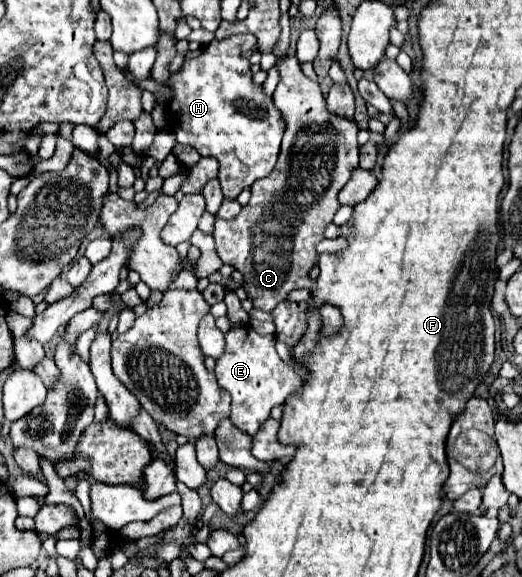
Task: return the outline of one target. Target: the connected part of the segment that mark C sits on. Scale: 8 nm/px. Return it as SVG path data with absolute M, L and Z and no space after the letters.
M277 58L279 84L273 92L273 102L285 118L285 134L281 142L281 154L275 170L257 182L253 182L253 194L249 204L241 208L241 214L233 220L223 220L215 216L213 238L217 254L223 264L231 264L243 274L243 288L255 308L271 312L279 302L287 300L289 292L295 288L309 288L309 272L317 262L317 244L325 238L323 232L331 224L333 214L339 210L337 194L351 178L353 170L359 168L359 144L357 144L357 124L353 120L333 116L327 112L325 98L317 82L309 80L299 66L297 58Z

